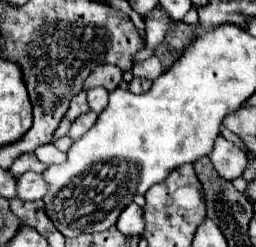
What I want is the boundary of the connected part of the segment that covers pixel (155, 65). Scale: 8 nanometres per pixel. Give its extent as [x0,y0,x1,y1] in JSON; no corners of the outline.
[131,55,163,79]

